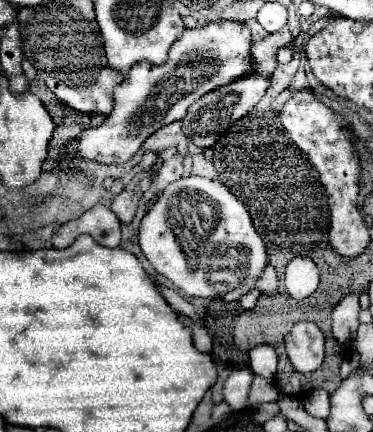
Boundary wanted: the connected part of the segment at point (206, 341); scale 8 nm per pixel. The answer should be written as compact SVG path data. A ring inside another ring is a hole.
M178 313L178 319L192 330L194 346L202 353L211 354L212 339L208 330L183 314Z

